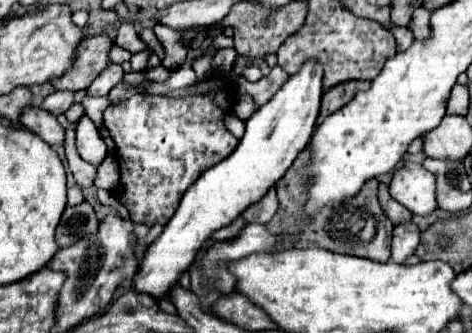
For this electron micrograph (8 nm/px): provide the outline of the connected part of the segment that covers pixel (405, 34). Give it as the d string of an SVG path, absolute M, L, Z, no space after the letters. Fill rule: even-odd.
M392 25L392 27L388 27L392 33L394 33L394 37L396 37L396 43L398 43L398 51L406 51L412 43L414 43L414 35L412 35L412 31L408 29L408 27L396 27L396 25Z

